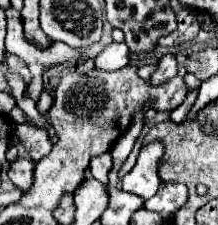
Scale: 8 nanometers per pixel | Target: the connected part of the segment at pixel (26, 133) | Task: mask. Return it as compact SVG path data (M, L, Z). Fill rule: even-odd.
M18 125L16 127L16 137L26 145L28 153L30 153L30 159L32 161L40 161L44 155L50 153L52 145L50 145L50 139L48 139L48 133L44 129L38 129L38 127L32 127L32 125Z

